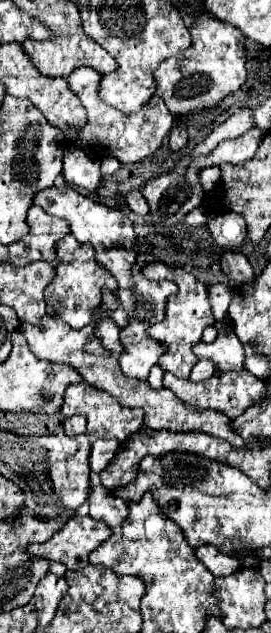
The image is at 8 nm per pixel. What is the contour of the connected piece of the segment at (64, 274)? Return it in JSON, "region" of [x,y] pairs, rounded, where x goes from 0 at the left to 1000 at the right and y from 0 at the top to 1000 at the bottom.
{"region":[[[262,370],[240,373],[218,385],[210,385],[210,404],[218,404],[218,417],[203,420],[203,442],[196,442],[196,458],[225,461],[225,477],[247,487],[218,487],[225,499],[247,499],[232,506],[262,506],[262,512],[277,512],[277,518],[328,512],[336,502],[336,490],[358,487],[358,480],[373,480],[380,474],[380,458],[432,458],[432,445],[417,442],[417,436],[402,430],[387,430],[351,411],[343,411],[343,392],[328,385],[292,385]]]}

